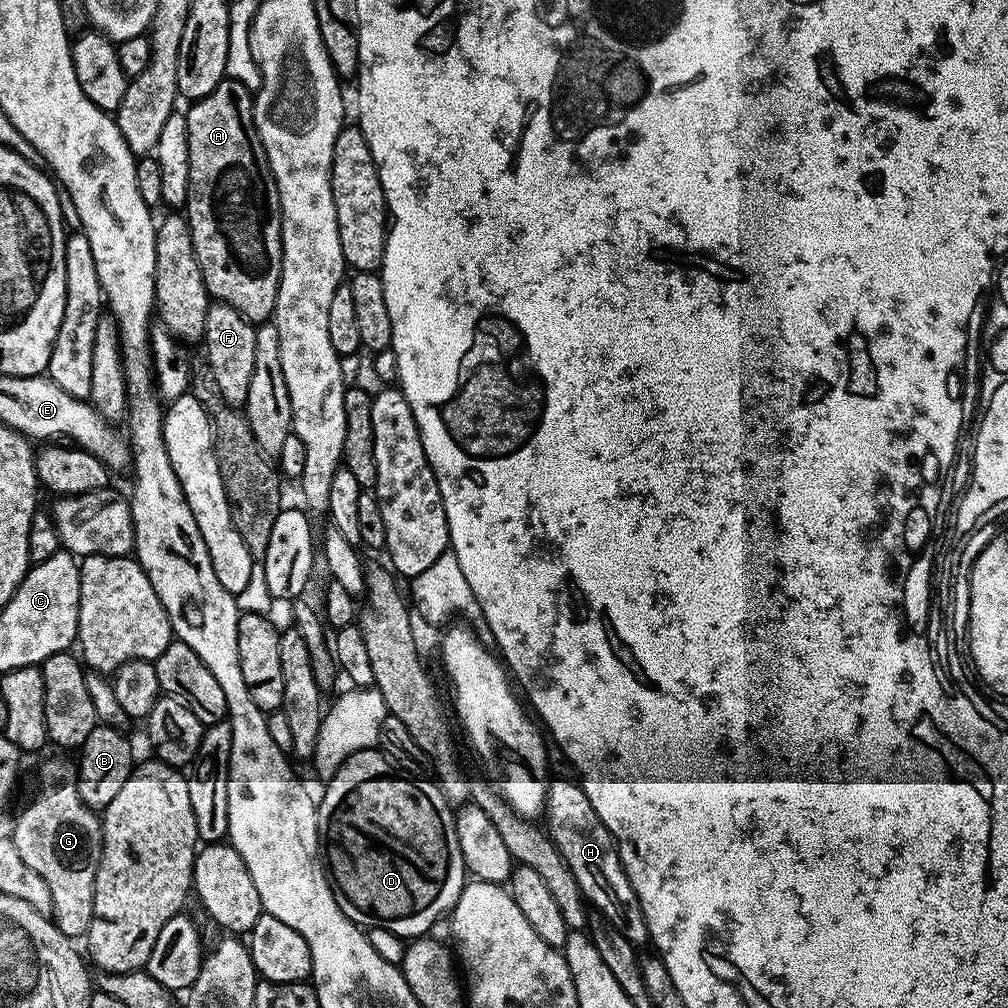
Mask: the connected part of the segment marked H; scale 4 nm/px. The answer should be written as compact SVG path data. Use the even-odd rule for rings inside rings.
M553 779L548 785L546 831L552 838L552 845L560 851L566 866L570 866L587 903L595 911L597 908L604 915L601 917L619 930L633 946L647 945L648 927L634 886L620 861L620 849L616 846L616 840L602 818L598 818L594 806L590 806L590 798L586 798L583 787L575 779L572 780Z

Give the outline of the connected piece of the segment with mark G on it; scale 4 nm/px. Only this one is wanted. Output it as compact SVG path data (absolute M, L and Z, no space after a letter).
M48 760L40 768L40 785L36 788L36 797L24 808L24 813L16 820L10 831L10 839L22 854L22 862L46 882L52 899L51 919L56 928L66 937L83 937L92 921L92 903L94 902L94 878L96 867L100 865L100 855L104 849L104 825L101 817L93 809L87 808L76 789L77 765L68 760Z

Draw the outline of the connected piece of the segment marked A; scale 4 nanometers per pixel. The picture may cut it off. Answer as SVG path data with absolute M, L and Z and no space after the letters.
M225 78L206 98L187 109L190 142L190 182L186 215L194 242L194 254L213 301L232 306L247 320L259 326L273 319L282 270L280 237L280 195L268 165L262 142L254 126L254 96L242 82Z

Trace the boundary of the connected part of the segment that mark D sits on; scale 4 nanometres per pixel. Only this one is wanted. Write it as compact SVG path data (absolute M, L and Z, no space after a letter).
M379 747L364 748L361 752L355 752L353 756L348 756L342 762L342 766L333 774L331 780L327 781L324 797L319 797L316 810L316 829L320 839L320 855L324 866L324 875L328 878L328 885L334 894L334 902L355 924L367 930L369 928L385 928L401 938L420 938L436 924L439 916L447 917L455 908L458 898L462 894L466 883L466 869L462 858L462 851L459 850L458 834L455 833L456 817L453 805L448 803L439 783L431 779L421 778L416 774L409 774L400 771Z

